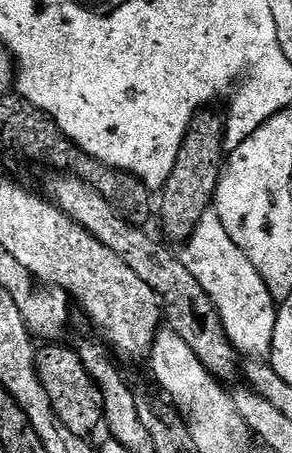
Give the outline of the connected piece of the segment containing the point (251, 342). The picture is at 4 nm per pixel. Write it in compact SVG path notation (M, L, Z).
M215 209L208 210L202 220L198 220L198 228L194 228L188 241L183 243L182 250L184 267L190 276L194 276L194 280L198 280L202 292L219 312L233 348L247 359L267 359L272 352L276 323L276 310L272 306L274 296L263 276L256 271L254 264L250 264L246 252L240 250L234 240L230 240Z

